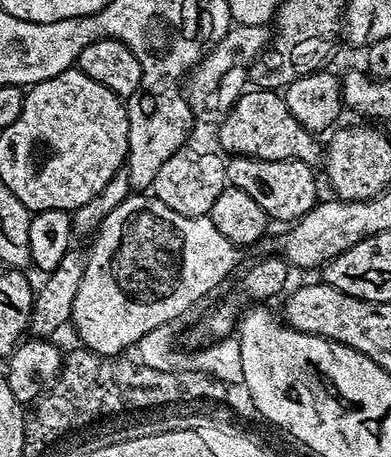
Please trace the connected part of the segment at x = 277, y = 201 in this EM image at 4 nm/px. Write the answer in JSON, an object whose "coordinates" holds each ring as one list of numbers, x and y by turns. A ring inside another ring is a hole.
{"coordinates":[[232,156,227,161,228,184,231,187,250,194,258,206,273,221,288,220,295,222,301,220,307,212,318,202,316,196,316,176,313,165,301,160,263,160,249,156]]}

